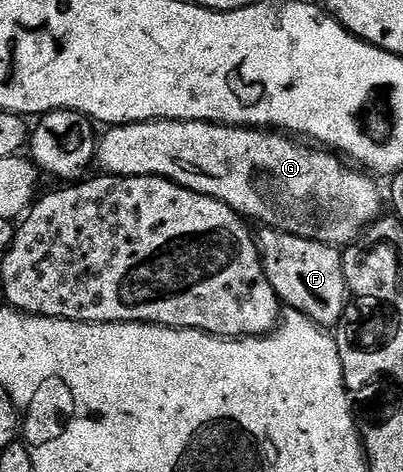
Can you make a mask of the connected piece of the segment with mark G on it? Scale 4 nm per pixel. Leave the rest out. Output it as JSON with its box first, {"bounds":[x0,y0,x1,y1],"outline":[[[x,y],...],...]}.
{"bounds":[95,120,383,246],"outline":[[[148,120],[138,124],[119,124],[106,132],[109,133],[98,139],[95,157],[96,167],[102,173],[111,176],[162,176],[187,190],[221,200],[240,212],[242,217],[250,221],[259,220],[260,225],[279,232],[290,232],[324,244],[348,246],[383,212],[381,192],[373,181],[376,179],[368,171],[346,162],[332,150],[310,146],[280,130],[212,124],[209,120]]]}

